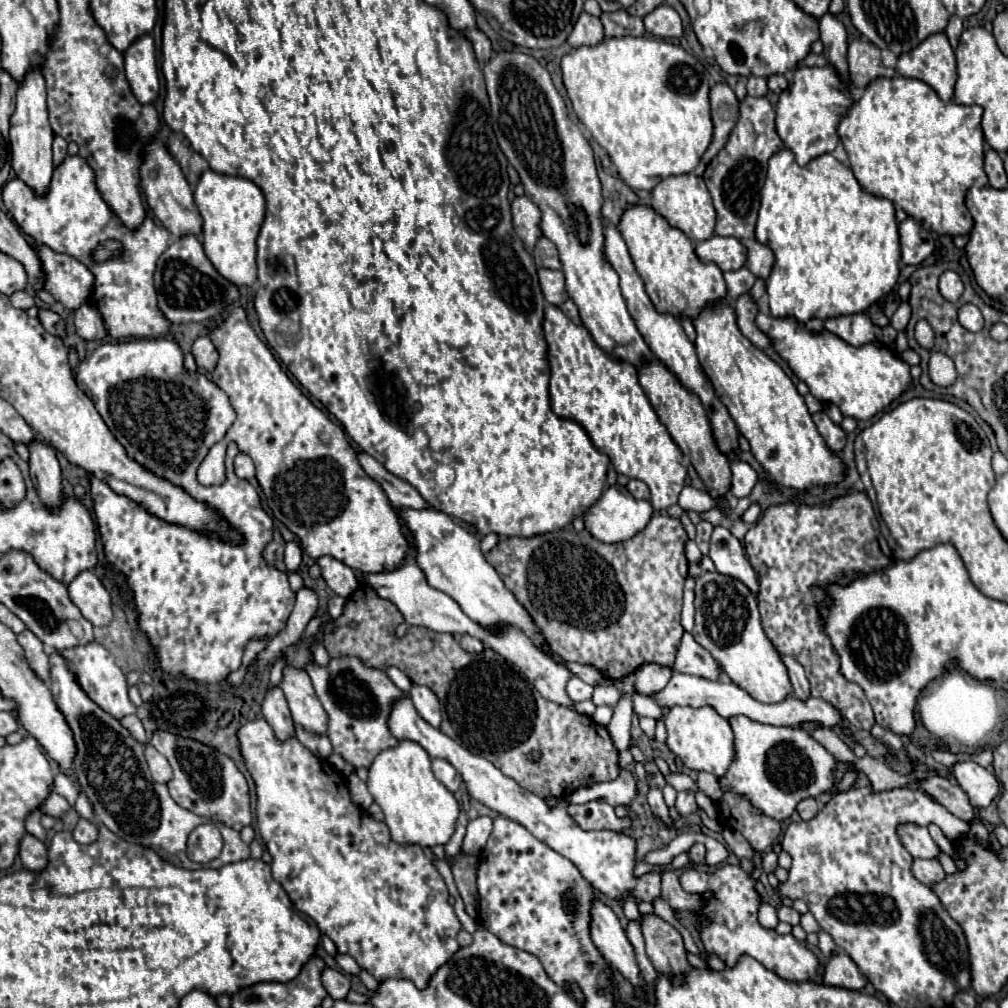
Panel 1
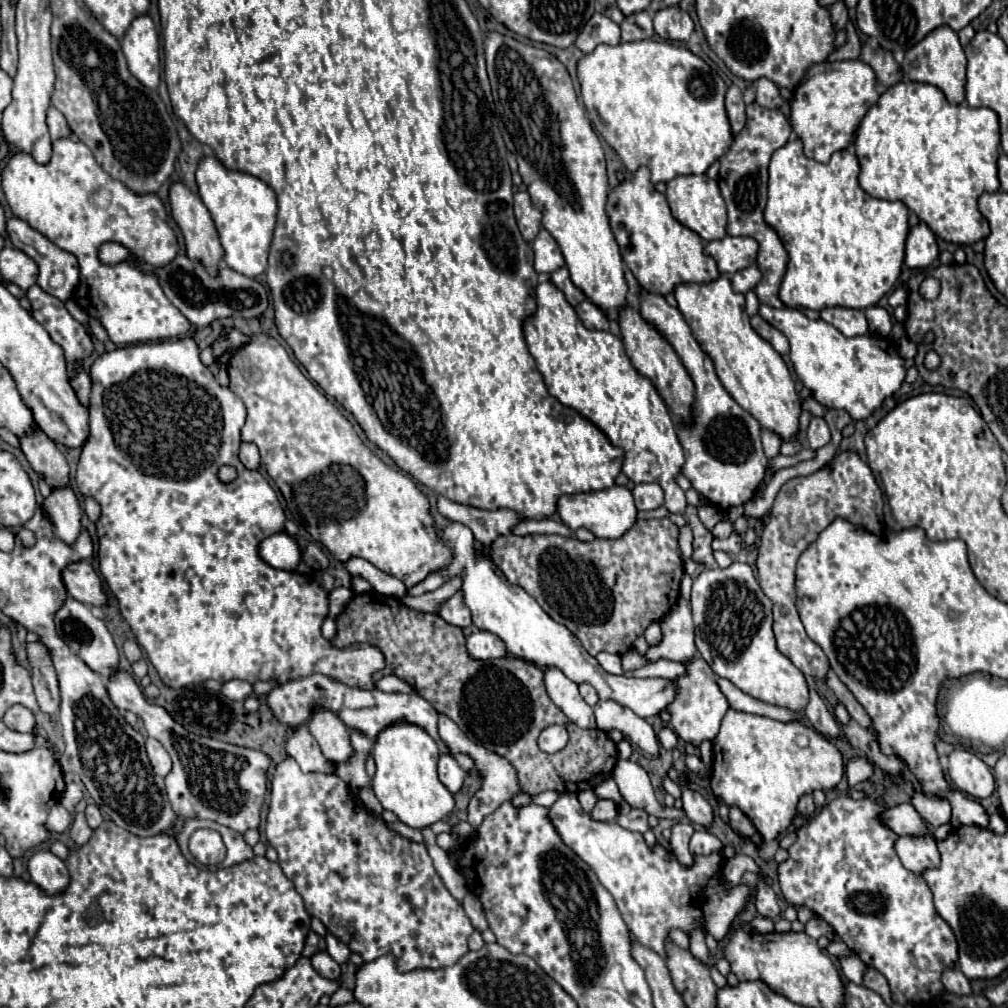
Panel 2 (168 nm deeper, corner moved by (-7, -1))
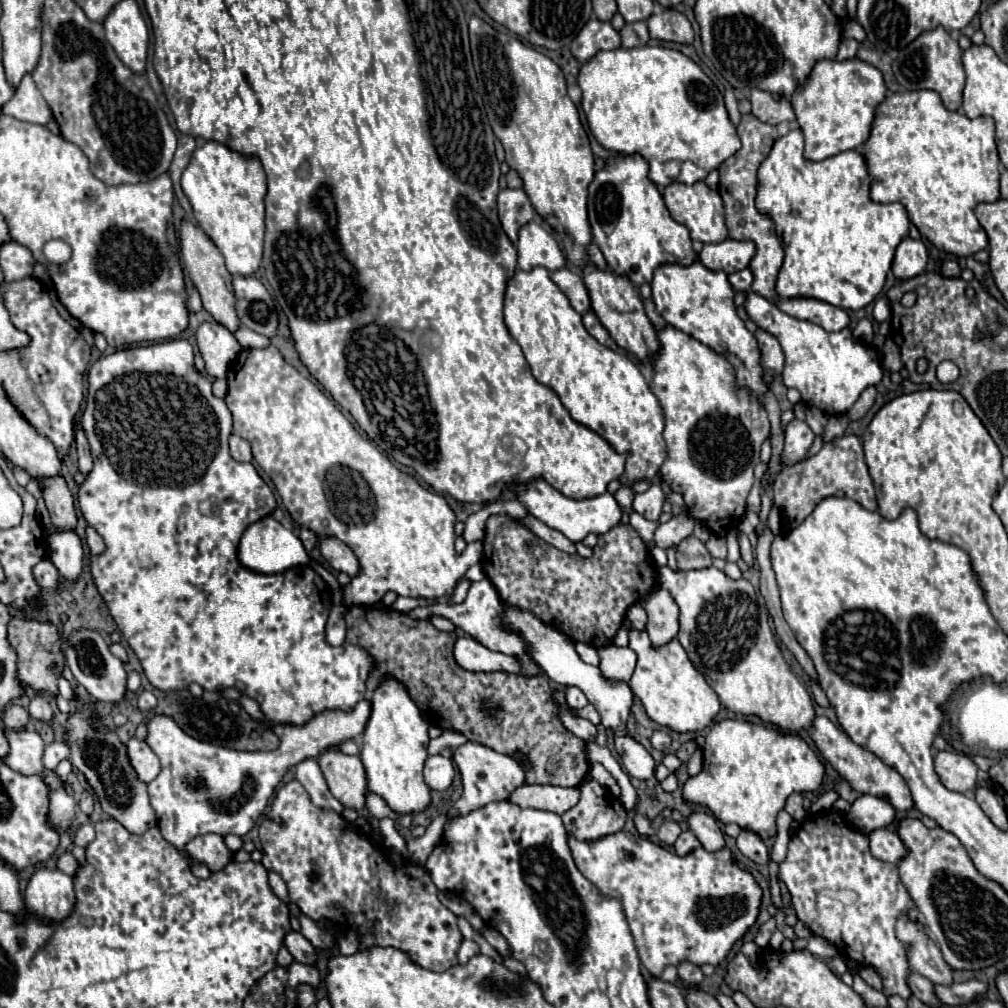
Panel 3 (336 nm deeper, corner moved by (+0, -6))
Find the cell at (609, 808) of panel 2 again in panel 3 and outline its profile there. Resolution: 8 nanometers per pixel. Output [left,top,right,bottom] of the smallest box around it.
[562,780,626,842]

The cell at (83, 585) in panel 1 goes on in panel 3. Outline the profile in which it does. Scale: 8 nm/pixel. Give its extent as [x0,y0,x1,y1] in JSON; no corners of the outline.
[32,560,60,592]

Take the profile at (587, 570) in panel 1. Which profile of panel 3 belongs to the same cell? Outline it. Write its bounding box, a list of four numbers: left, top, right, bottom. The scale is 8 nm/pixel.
[480,514,658,648]

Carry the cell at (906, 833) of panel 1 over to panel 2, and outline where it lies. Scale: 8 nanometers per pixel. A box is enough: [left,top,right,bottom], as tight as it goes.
[881,805,929,837]

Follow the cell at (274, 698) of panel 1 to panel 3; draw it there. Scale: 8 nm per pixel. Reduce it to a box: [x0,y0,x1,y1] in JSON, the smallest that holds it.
[296,760,344,812]

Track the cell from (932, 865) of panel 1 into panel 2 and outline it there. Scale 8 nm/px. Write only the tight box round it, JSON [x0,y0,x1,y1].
[895,837,939,875]

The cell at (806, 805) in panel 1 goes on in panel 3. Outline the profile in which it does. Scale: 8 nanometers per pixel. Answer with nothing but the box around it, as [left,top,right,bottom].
[784,792,806,822]

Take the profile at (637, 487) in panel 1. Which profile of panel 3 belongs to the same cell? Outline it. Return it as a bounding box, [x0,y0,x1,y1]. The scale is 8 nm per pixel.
[634,484,666,522]

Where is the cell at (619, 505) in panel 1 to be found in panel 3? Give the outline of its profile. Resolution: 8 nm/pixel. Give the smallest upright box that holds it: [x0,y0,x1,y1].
[510,478,622,542]

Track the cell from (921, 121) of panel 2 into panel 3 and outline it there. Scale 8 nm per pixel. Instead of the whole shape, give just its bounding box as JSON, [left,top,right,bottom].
[864,90,1000,256]

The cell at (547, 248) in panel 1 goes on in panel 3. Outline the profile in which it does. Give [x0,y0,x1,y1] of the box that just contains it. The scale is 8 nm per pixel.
[516,222,566,272]

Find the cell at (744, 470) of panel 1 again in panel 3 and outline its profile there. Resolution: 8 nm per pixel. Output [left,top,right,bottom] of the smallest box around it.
[650,326,770,536]

